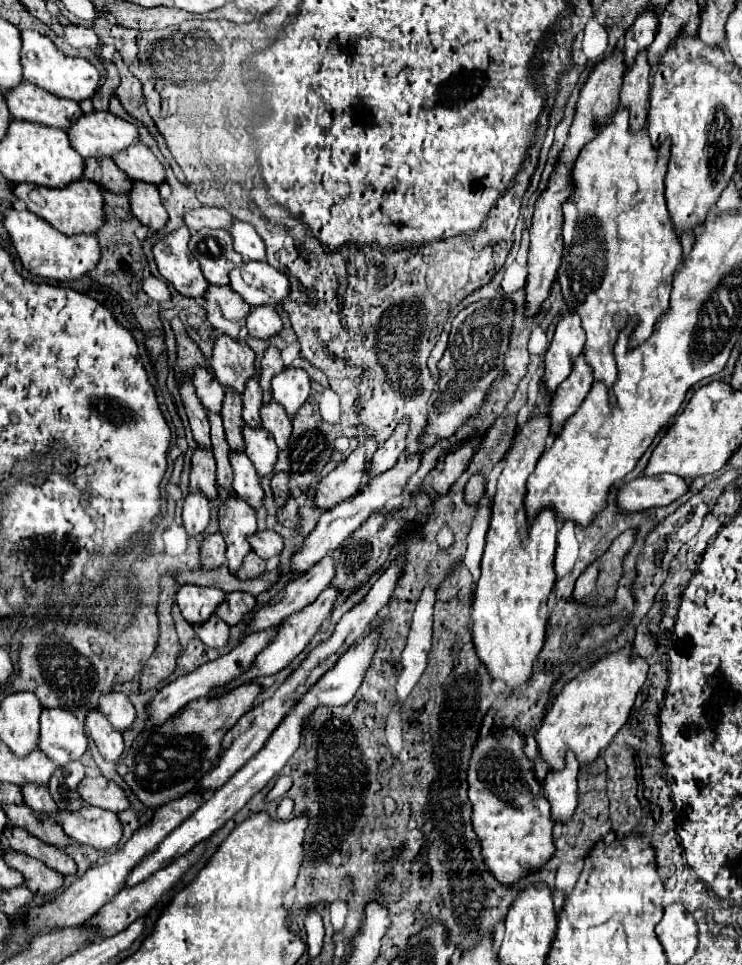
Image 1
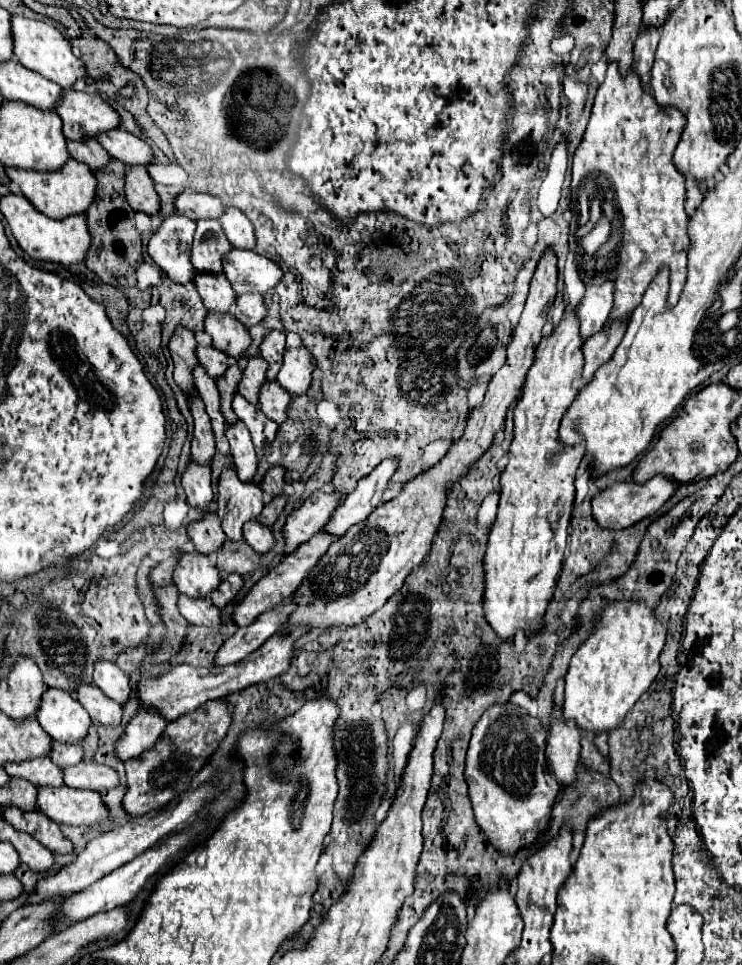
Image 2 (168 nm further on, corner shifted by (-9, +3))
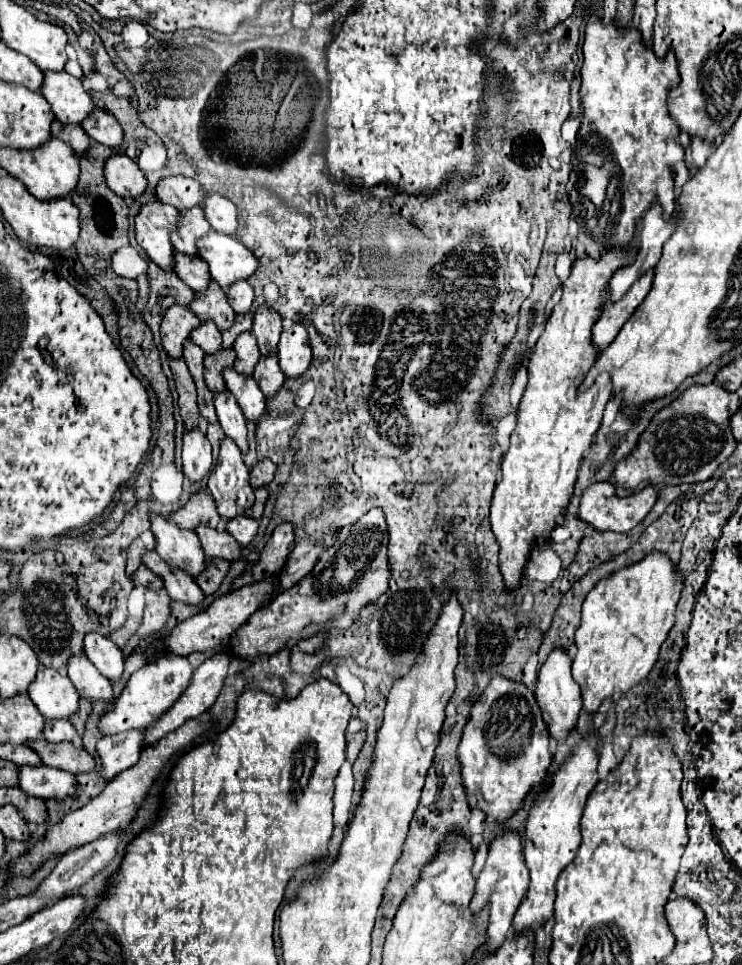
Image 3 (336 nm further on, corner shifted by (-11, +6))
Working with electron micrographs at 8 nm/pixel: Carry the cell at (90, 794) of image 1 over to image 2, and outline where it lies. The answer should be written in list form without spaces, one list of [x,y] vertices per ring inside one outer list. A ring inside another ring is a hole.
[[[82,759],[80,763],[62,769],[62,775],[64,775],[64,783],[76,789],[102,791],[118,785],[118,775],[114,769],[94,763],[90,759]]]

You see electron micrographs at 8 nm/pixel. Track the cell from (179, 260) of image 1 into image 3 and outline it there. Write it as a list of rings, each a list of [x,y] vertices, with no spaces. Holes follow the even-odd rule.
[[[162,202],[146,204],[136,216],[136,242],[144,248],[148,258],[164,266],[164,270],[172,270],[176,262],[170,234],[180,228],[180,222],[180,212]]]

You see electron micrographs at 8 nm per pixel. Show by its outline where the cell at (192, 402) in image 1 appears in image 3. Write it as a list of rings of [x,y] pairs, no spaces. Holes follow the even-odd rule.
[[[172,306],[166,310],[166,316],[162,320],[162,346],[168,352],[170,358],[182,358],[184,342],[190,338],[190,332],[200,326],[200,320],[196,314],[192,314],[190,308]]]

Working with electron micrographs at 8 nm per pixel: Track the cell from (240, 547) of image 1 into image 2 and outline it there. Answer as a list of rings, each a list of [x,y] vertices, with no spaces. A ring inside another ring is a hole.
[[[226,463],[218,477],[218,517],[228,539],[242,539],[242,525],[256,519],[264,509],[264,493],[252,481],[242,481],[232,463]]]

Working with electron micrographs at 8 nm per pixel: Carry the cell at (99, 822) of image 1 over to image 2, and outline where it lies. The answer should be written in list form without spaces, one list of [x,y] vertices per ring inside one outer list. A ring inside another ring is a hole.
[[[38,785],[38,809],[52,821],[66,825],[98,825],[108,819],[108,811],[96,791],[72,787]]]

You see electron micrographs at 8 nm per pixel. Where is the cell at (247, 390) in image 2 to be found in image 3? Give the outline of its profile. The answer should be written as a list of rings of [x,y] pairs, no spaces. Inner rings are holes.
[[[250,332],[240,334],[234,342],[234,352],[238,356],[234,362],[234,370],[240,374],[252,376],[252,370],[254,370],[256,362],[260,360],[260,350],[256,346],[256,338]]]

